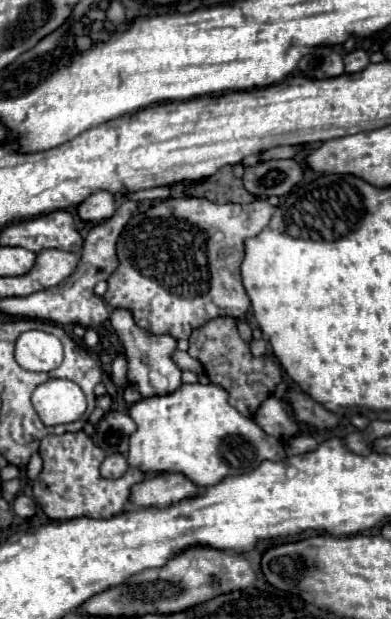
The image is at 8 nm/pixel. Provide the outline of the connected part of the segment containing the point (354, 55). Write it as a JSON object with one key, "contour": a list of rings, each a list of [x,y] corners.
{"contour":[[[357,49],[357,51],[351,51],[345,55],[345,71],[347,73],[357,73],[361,69],[365,69],[369,65],[369,57],[363,49]]]}

